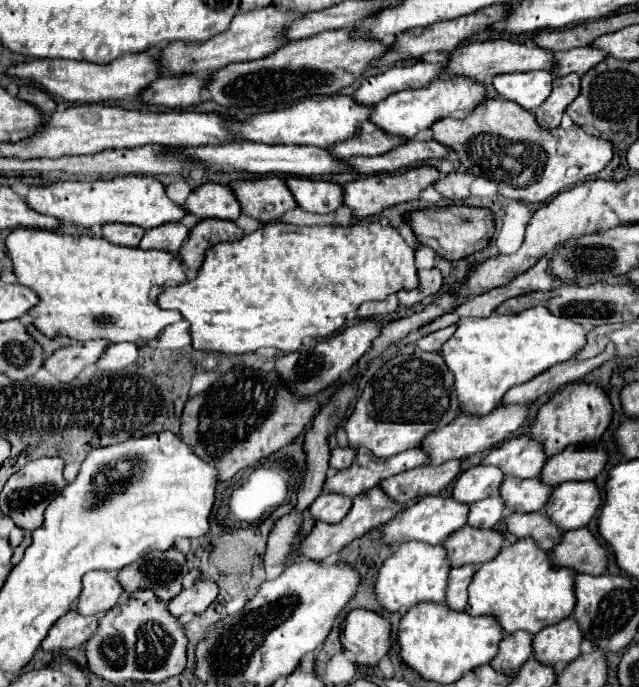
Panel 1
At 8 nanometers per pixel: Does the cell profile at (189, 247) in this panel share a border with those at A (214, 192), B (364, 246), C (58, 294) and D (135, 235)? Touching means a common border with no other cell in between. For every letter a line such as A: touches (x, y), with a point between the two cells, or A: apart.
A: touches (219, 218)
B: touches (212, 246)
C: touches (181, 261)
D: apart

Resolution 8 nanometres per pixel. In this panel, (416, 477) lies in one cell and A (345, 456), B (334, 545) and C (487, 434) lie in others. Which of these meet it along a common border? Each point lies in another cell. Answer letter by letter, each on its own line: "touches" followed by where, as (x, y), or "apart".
A: apart
B: touches (390, 496)
C: touches (445, 461)

